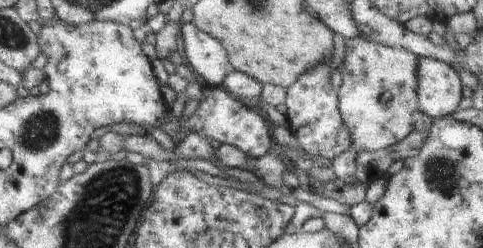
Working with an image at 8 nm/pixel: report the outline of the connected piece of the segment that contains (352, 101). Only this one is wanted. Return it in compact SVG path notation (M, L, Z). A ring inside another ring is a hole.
M358 36L345 40L344 49L339 109L352 142L348 152L332 160L332 169L344 184L356 184L359 181L356 158L361 152L394 146L414 131L428 134L435 118L424 114L419 107L418 57L415 54Z

